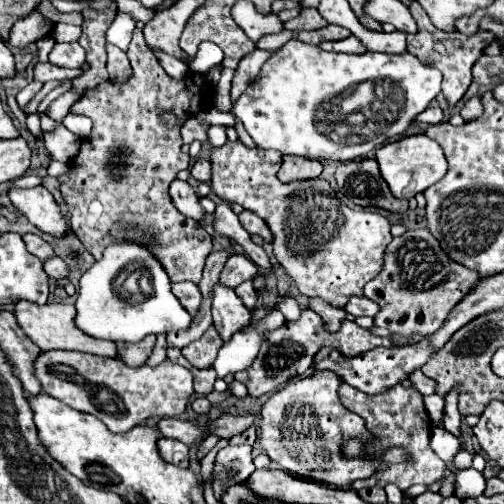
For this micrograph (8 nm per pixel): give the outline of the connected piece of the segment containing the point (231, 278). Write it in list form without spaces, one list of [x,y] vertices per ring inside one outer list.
[[[232,255],[220,273],[220,283],[234,289],[244,281],[254,279],[256,273],[258,273],[258,267],[246,255]]]

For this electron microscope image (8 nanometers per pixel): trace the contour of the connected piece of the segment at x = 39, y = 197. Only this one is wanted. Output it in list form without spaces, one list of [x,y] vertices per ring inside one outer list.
[[[12,185],[8,189],[8,197],[12,205],[20,213],[24,213],[30,219],[30,223],[34,223],[44,233],[62,237],[70,231],[70,225],[62,217],[58,203],[54,201],[52,193],[44,185],[38,185],[32,189],[18,189]]]

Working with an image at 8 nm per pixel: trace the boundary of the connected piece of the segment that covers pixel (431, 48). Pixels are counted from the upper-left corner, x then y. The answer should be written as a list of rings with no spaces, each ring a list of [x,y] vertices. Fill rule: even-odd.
[[[418,25],[418,33],[406,33],[406,39],[408,39],[408,51],[418,55],[422,63],[428,63],[428,65],[436,65],[442,75],[444,75],[444,81],[442,81],[442,93],[444,97],[448,99],[450,105],[456,105],[462,95],[466,93],[466,89],[470,87],[472,83],[472,67],[474,63],[484,55],[484,49],[486,45],[494,39],[496,35],[490,35],[488,37],[482,37],[482,33],[478,35],[472,35],[472,37],[460,37],[460,39],[440,39],[434,31]]]

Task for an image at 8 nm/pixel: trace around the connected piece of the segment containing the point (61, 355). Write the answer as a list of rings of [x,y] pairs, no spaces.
[[[44,351],[40,357],[34,361],[34,377],[40,381],[42,391],[46,395],[52,395],[66,403],[68,407],[84,413],[96,415],[112,433],[124,433],[146,419],[160,419],[160,417],[178,417],[184,413],[190,395],[194,393],[192,389],[192,373],[186,367],[180,367],[176,363],[164,361],[158,367],[126,367],[120,363],[120,359],[112,357],[100,357],[100,355],[90,355],[90,353],[80,353],[80,351]]]

